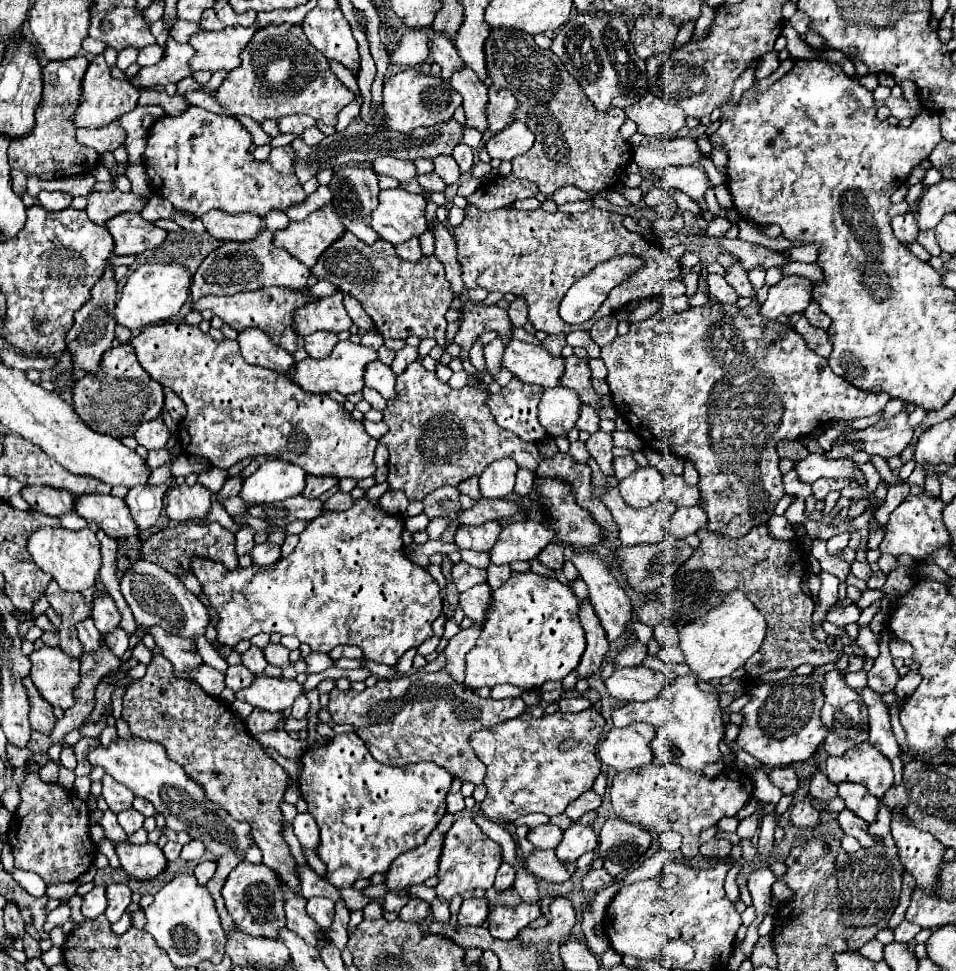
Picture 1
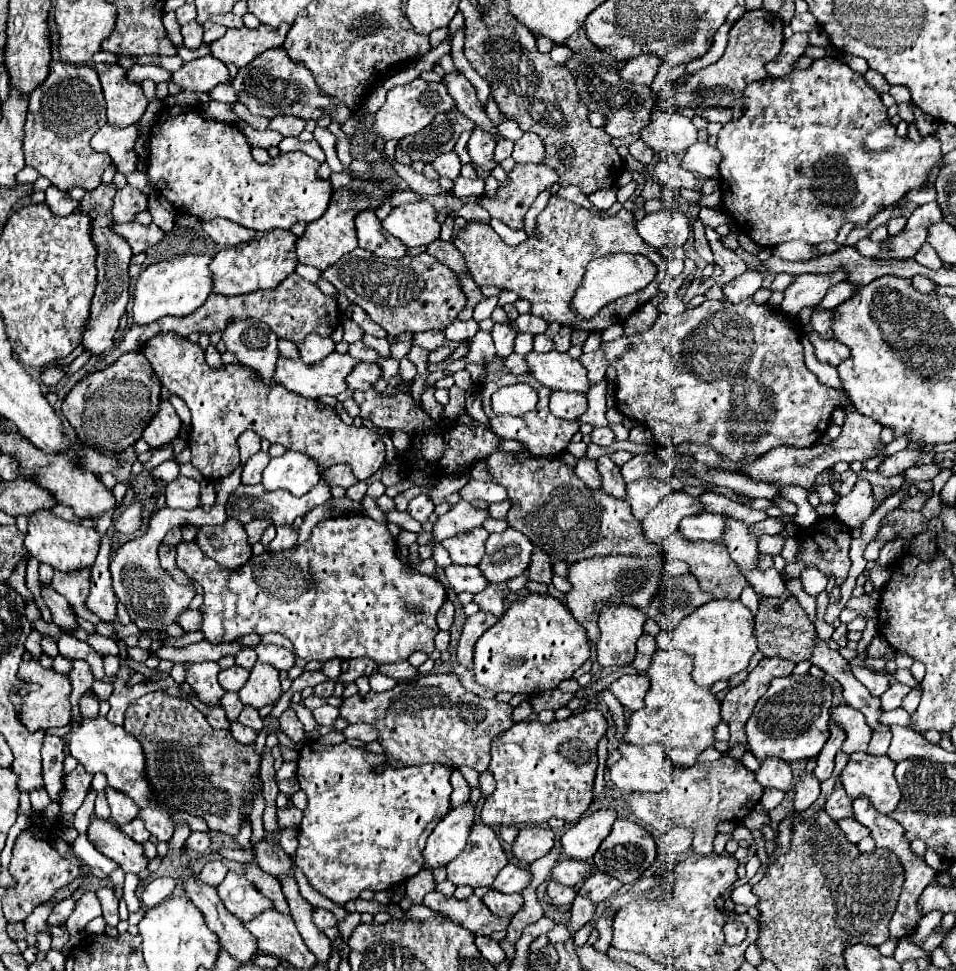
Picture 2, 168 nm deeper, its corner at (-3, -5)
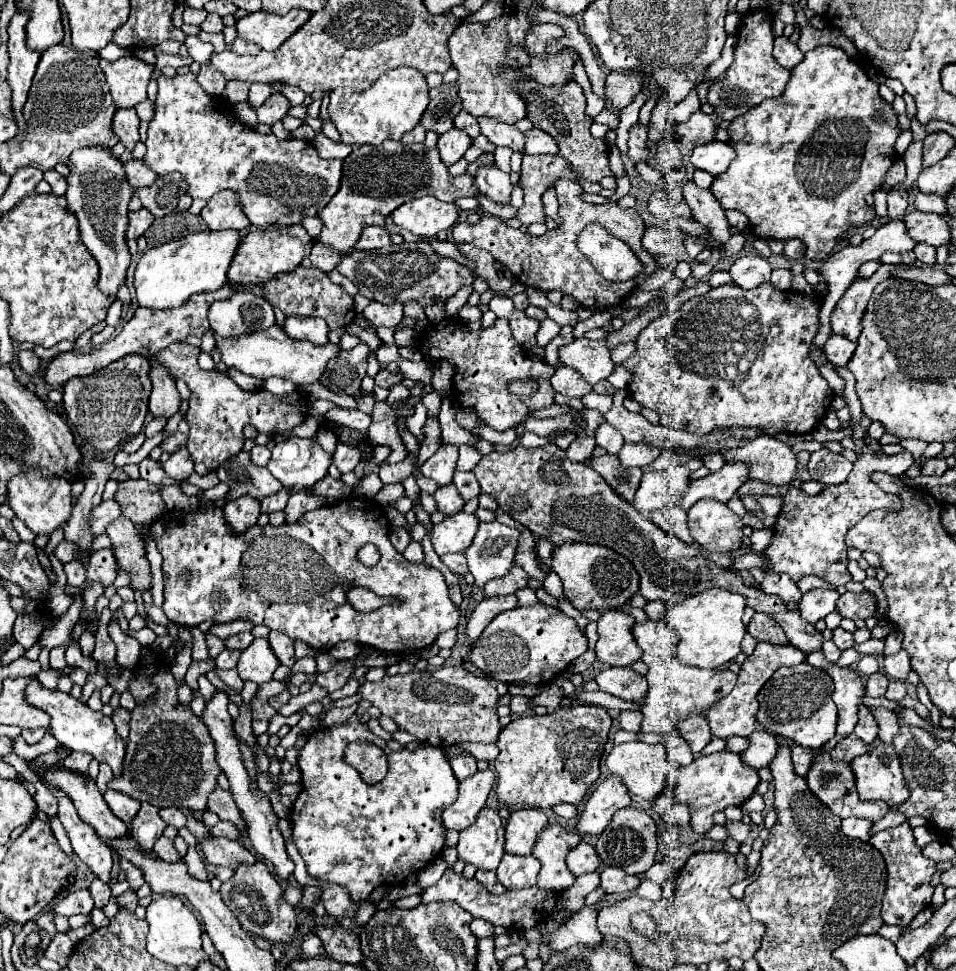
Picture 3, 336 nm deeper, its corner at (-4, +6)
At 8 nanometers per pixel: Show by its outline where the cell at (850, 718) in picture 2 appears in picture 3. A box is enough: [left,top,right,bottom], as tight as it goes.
[854,705,878,743]

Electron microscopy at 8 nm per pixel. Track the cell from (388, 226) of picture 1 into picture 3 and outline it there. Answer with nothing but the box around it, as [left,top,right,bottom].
[392,195,460,237]

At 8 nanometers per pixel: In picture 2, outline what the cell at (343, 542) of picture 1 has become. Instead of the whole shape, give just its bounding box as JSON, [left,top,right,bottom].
[175,514,445,664]

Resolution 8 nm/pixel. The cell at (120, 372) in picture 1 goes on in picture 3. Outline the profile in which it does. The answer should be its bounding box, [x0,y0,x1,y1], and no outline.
[62,355,152,451]

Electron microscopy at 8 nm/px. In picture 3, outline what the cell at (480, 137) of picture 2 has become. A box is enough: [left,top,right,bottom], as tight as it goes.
[476,163,512,203]

